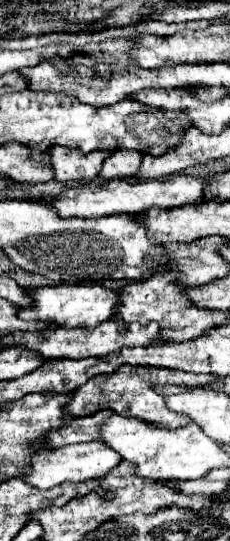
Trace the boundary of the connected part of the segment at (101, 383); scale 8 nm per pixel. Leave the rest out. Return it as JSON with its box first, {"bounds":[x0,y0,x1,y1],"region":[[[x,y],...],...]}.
{"bounds":[69,366,191,426],"region":[[[121,366],[111,374],[101,374],[91,378],[85,386],[77,388],[77,392],[73,394],[73,398],[69,400],[69,414],[73,414],[75,418],[79,416],[91,416],[103,408],[113,410],[115,414],[121,416],[133,416],[133,418],[141,418],[143,422],[153,422],[153,424],[173,424],[173,426],[185,426],[191,420],[187,420],[185,416],[173,414],[171,410],[167,410],[167,406],[163,406],[163,396],[159,396],[157,392],[153,392],[153,386],[135,374],[137,366]]]}

